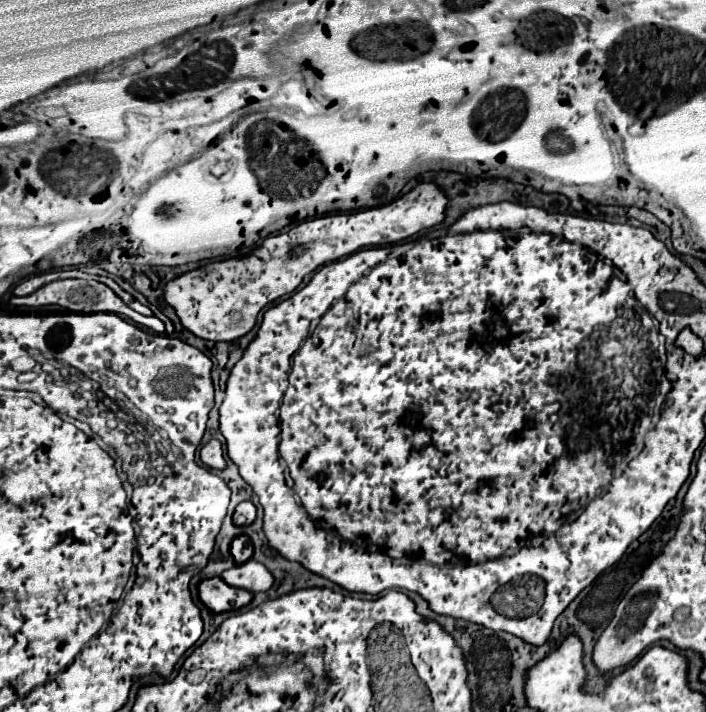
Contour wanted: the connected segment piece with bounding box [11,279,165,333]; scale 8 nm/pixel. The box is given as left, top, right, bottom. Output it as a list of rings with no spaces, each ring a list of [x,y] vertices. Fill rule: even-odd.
[[[59,279],[59,281],[53,281],[45,287],[41,287],[39,291],[27,295],[27,297],[11,297],[11,303],[13,305],[29,305],[29,307],[41,307],[41,305],[61,305],[69,311],[75,311],[75,313],[99,313],[99,311],[105,311],[105,313],[117,313],[121,317],[127,317],[131,319],[133,323],[137,325],[143,325],[155,333],[165,333],[165,325],[161,319],[157,317],[145,317],[137,311],[133,311],[131,307],[127,307],[107,285],[99,283],[99,281],[85,281],[85,279]]]

